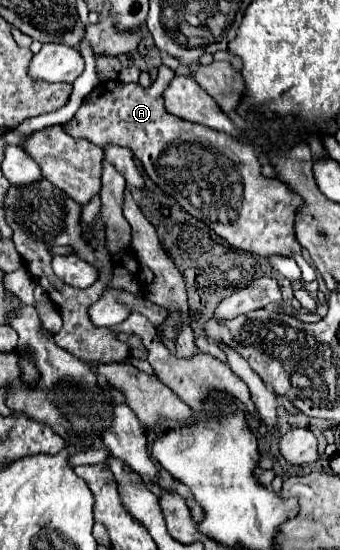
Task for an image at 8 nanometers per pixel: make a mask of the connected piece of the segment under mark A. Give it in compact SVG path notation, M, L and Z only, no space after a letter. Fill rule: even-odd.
M160 66L158 77L148 88L143 88L137 83L122 84L120 80L100 82L82 102L80 110L74 114L72 120L62 124L64 132L72 138L84 138L96 146L118 144L132 150L132 154L142 162L150 180L160 186L168 196L172 196L186 212L194 218L202 220L210 226L218 236L222 236L234 248L260 254L264 258L282 254L290 256L292 252L300 252L302 246L296 242L294 234L294 216L296 210L302 206L302 198L290 192L288 186L276 182L276 178L264 178L258 166L258 156L254 146L242 144L232 140L224 132L216 132L212 128L184 122L176 118L164 108L164 90L168 82L174 78L174 72L166 66Z

